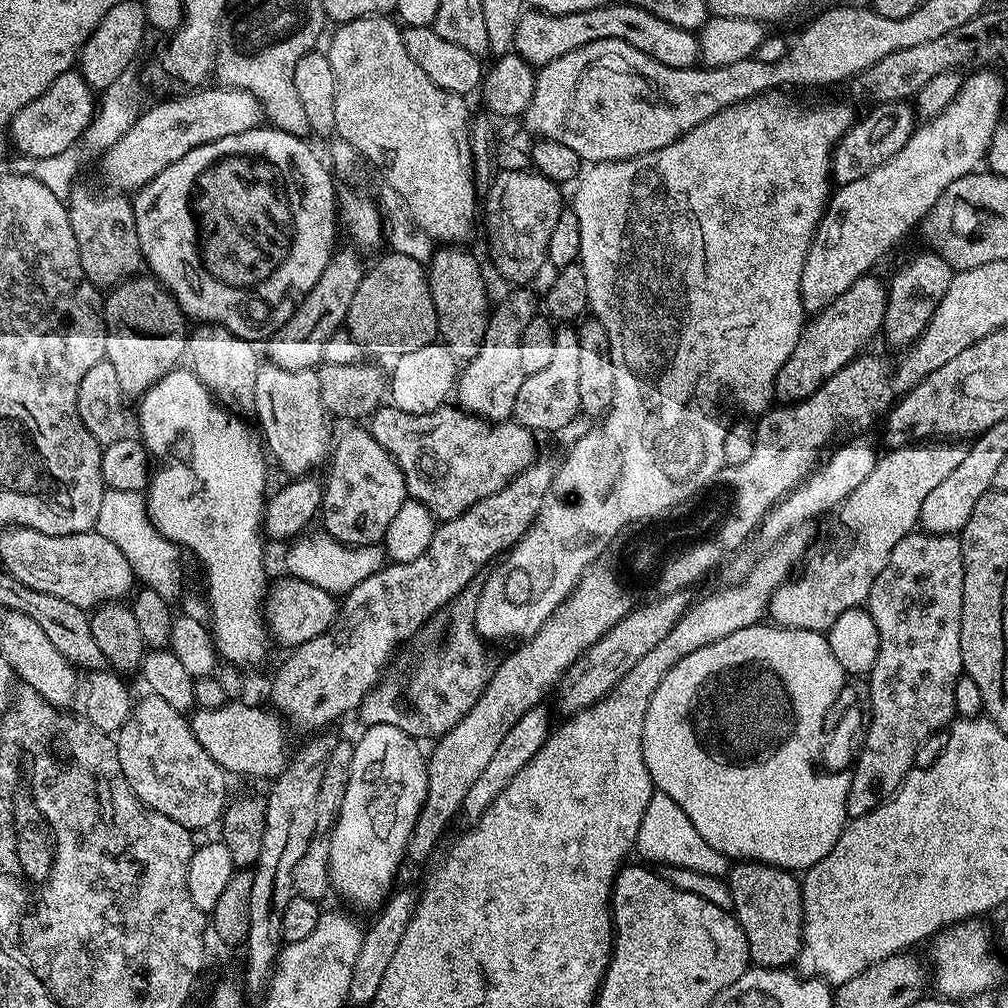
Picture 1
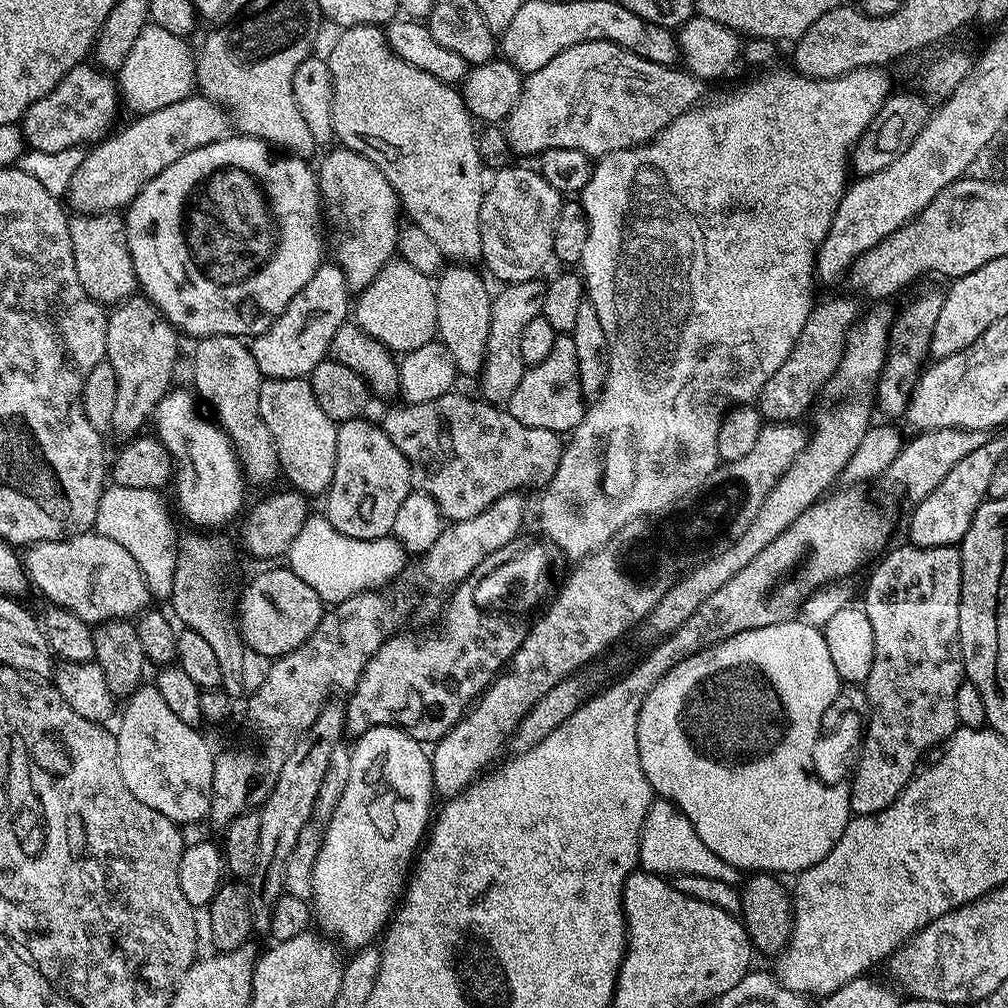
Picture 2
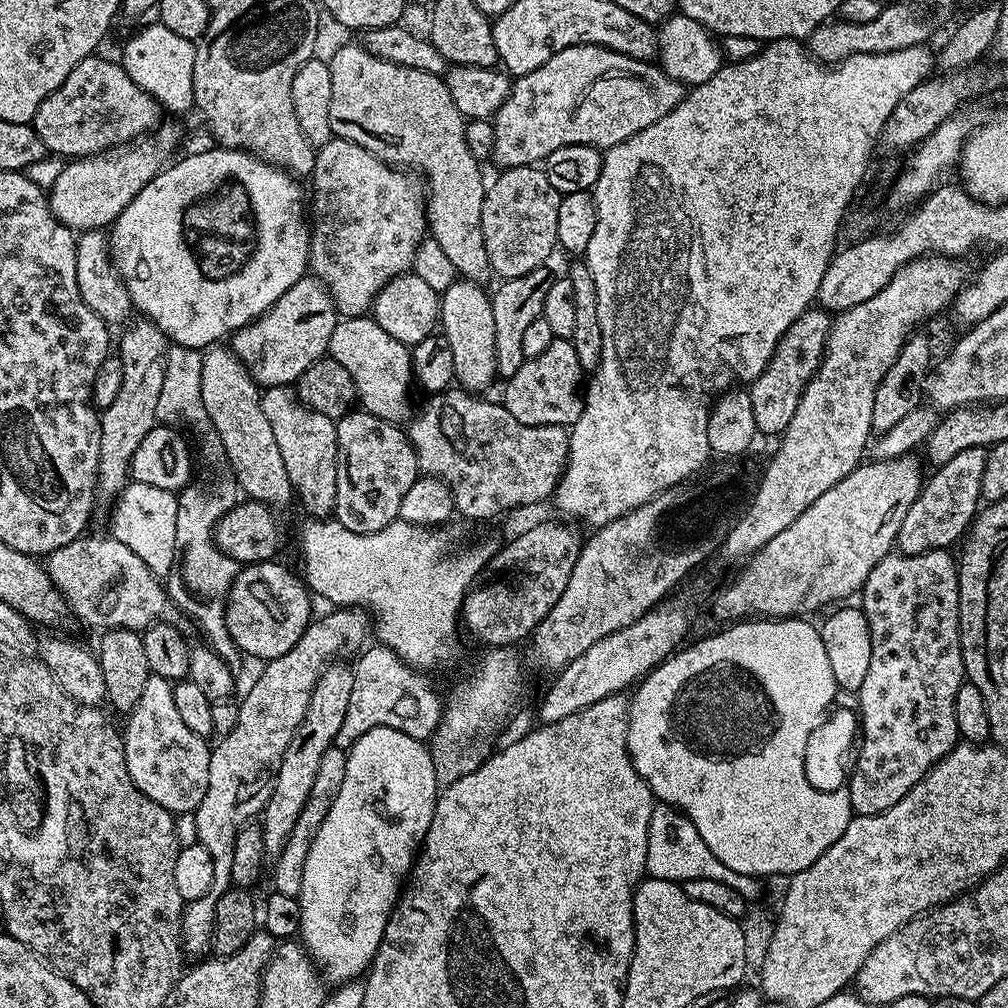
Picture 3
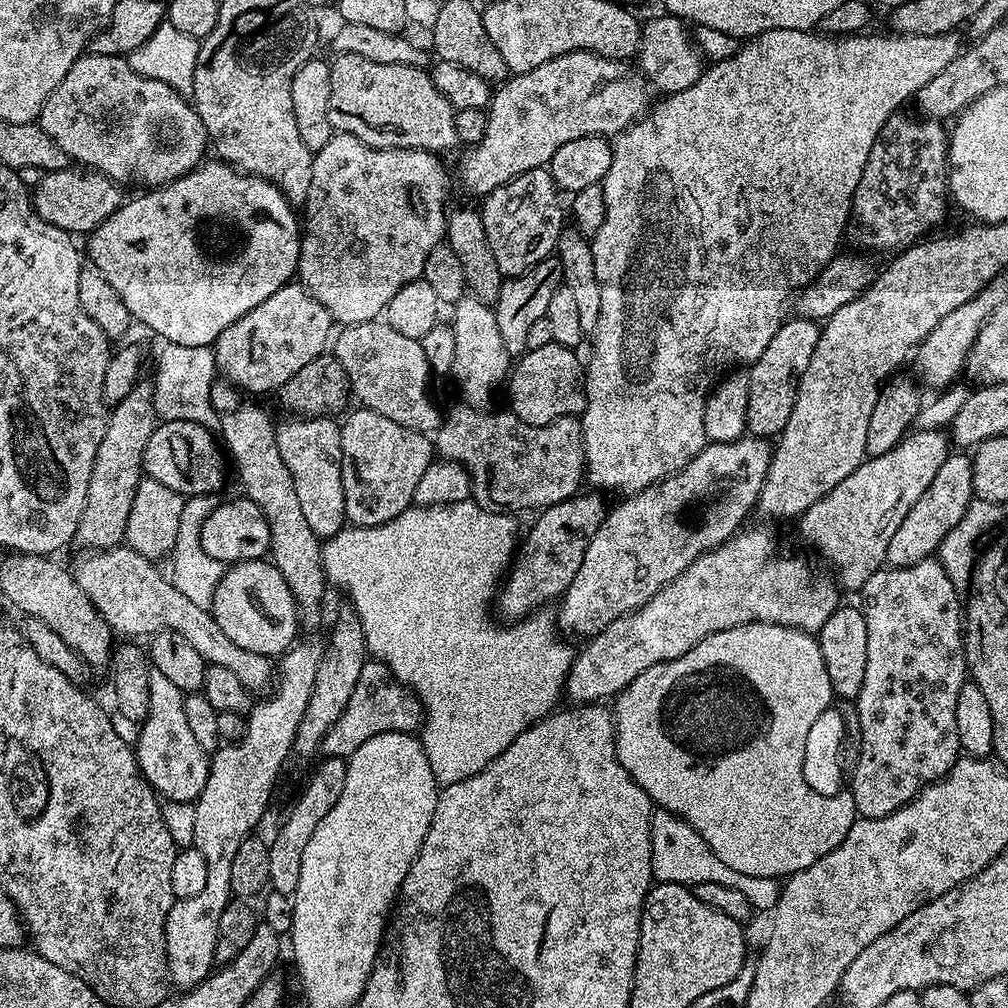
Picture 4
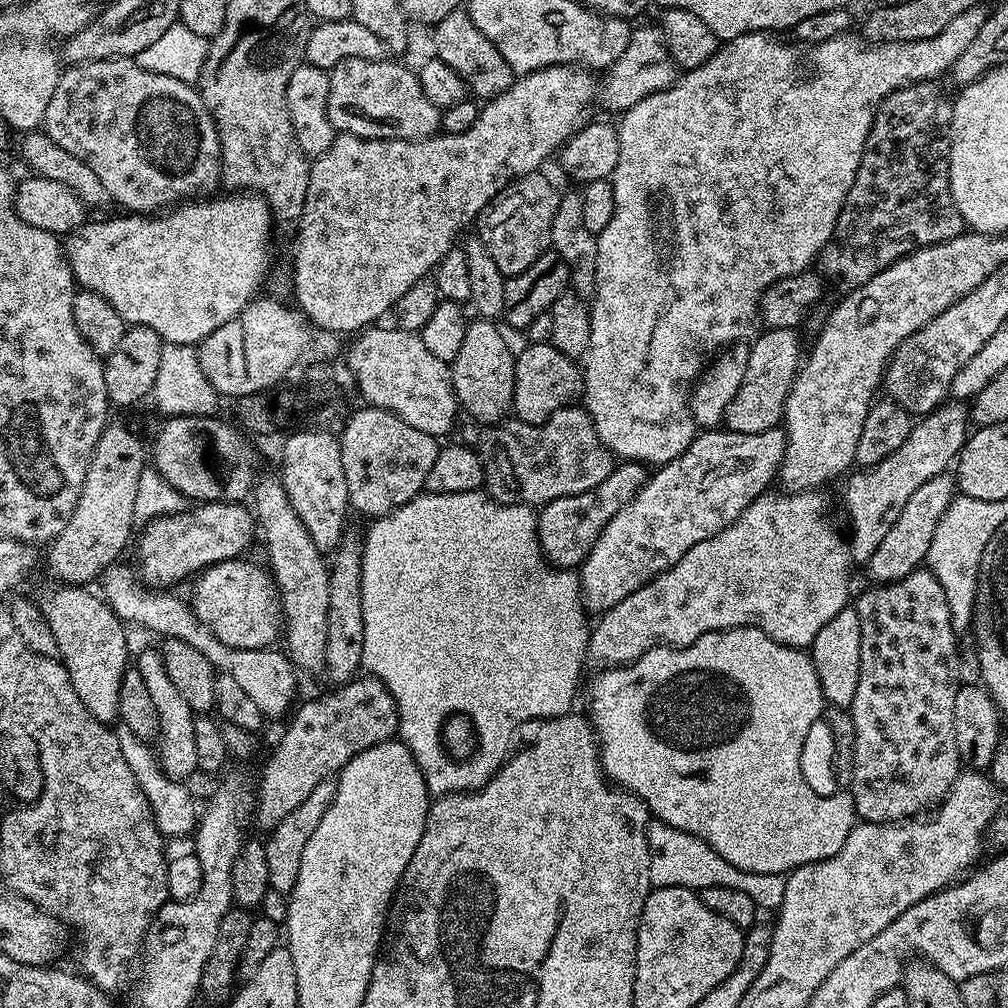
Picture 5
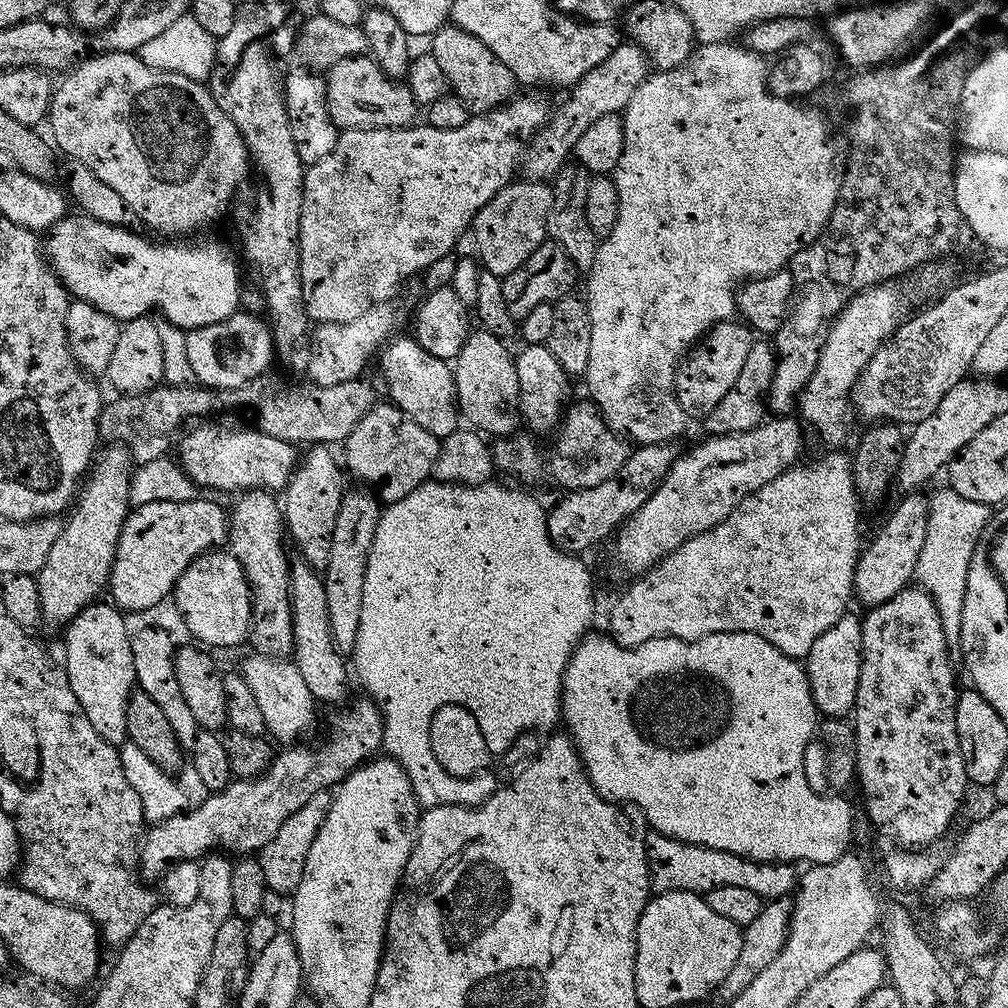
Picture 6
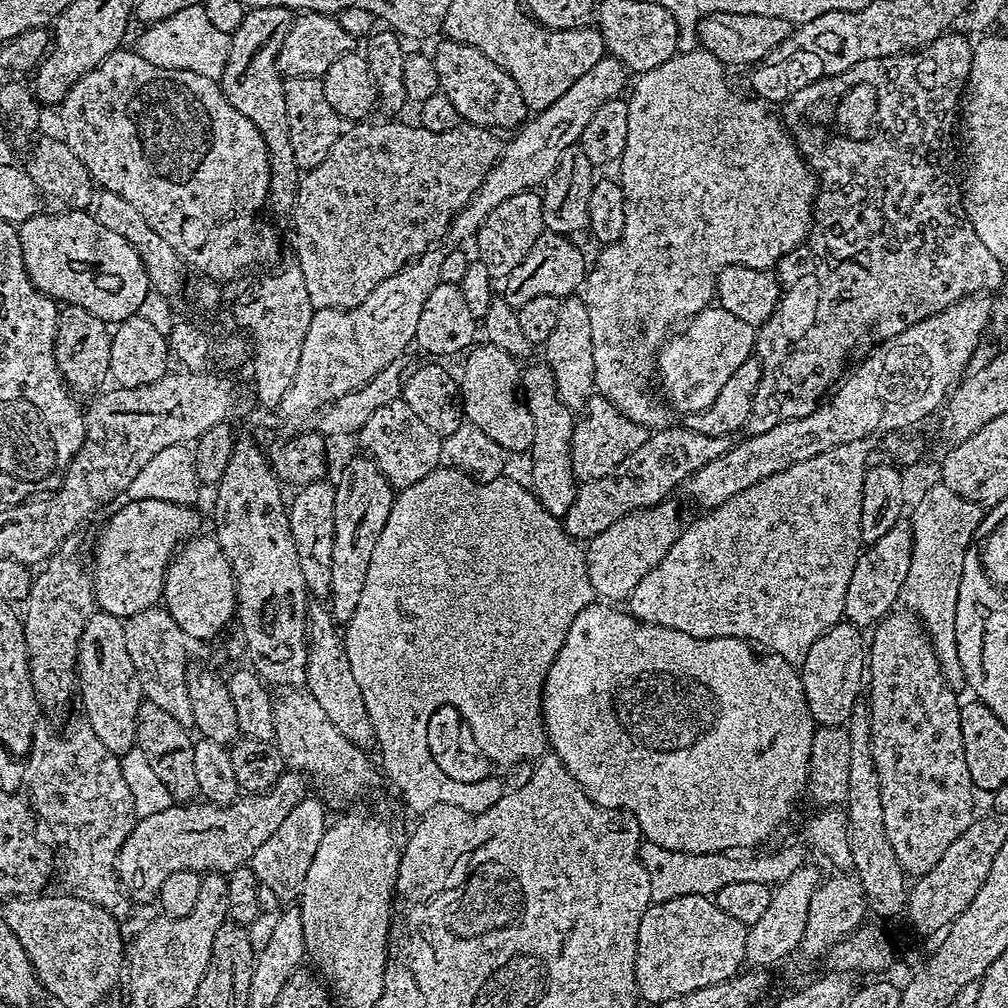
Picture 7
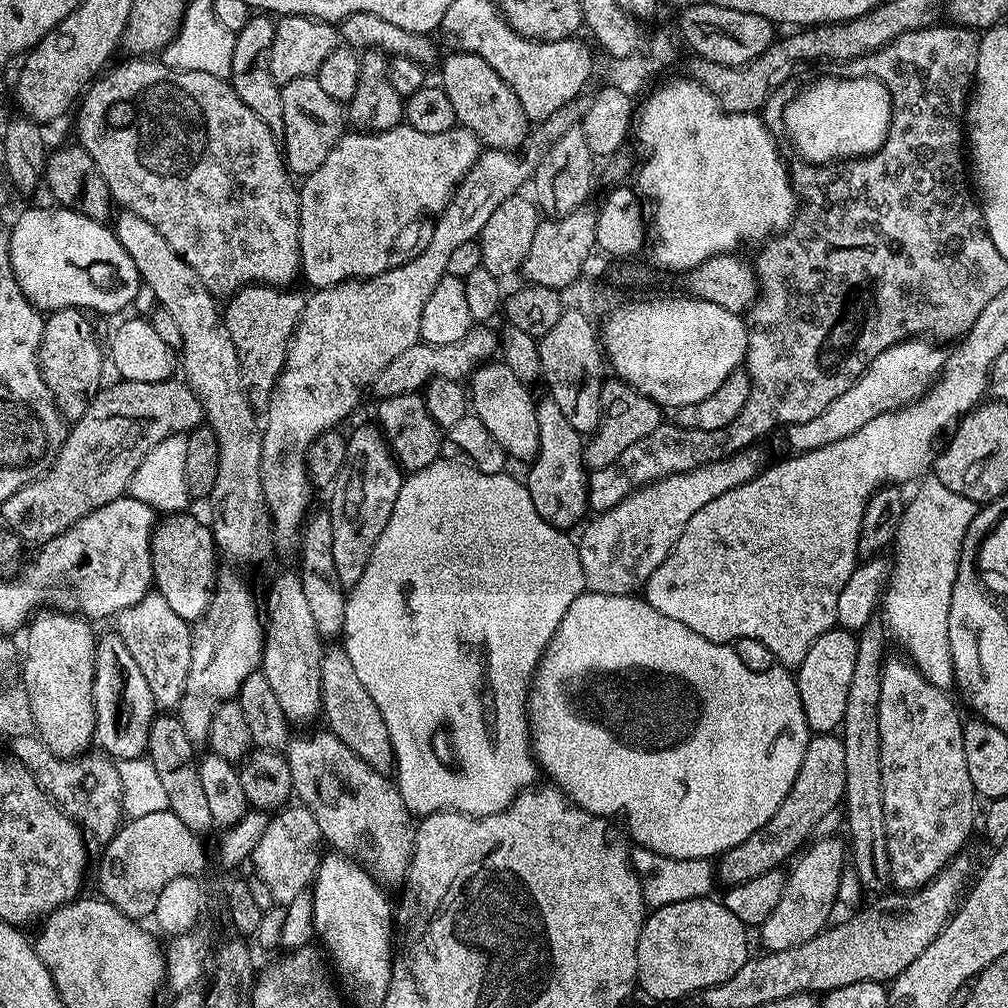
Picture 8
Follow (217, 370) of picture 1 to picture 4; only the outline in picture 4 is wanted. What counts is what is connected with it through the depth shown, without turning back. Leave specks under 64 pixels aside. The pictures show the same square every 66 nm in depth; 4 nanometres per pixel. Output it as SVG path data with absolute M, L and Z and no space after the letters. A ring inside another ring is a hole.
M216 382L210 390L210 402L221 423L218 436L223 447L225 444L232 455L236 476L244 491L241 493L247 500L254 502L258 510L262 510L270 526L270 563L276 567L278 574L282 574L282 578L286 578L286 586L290 586L290 594L303 623L316 624L320 620L320 603L324 600L326 589L320 558L322 540L314 534L314 530L310 530L302 514L302 505L298 503L298 493L294 490L294 478L290 478L290 469L286 462L282 462L282 454L278 450L277 425L272 424L267 410L259 408L252 400L255 399L246 398L241 389L229 382Z

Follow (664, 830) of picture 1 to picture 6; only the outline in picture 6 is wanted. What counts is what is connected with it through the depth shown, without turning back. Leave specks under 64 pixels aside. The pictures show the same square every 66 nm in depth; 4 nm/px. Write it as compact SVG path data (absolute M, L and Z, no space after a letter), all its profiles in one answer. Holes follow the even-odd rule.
M654 831L645 835L644 844L648 848L648 878L653 893L707 894L718 886L742 886L742 890L750 890L767 902L785 899L798 884L798 868L792 862L761 864L758 860L747 860L746 857L733 852L723 852L697 844L683 844L680 840Z

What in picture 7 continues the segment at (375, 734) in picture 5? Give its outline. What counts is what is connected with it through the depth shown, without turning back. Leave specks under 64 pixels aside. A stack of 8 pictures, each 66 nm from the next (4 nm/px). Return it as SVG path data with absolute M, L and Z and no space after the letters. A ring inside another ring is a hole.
M285 771L278 782L269 788L266 794L244 794L233 804L210 804L207 802L189 802L183 806L171 806L150 817L137 819L129 836L122 842L116 858L116 874L119 887L126 893L127 899L148 904L159 897L166 878L179 872L199 872L207 874L218 872L227 874L236 868L243 868L254 858L255 852L274 835L274 830L282 826L283 820L290 815L290 810L298 806L310 795L310 784L301 773Z

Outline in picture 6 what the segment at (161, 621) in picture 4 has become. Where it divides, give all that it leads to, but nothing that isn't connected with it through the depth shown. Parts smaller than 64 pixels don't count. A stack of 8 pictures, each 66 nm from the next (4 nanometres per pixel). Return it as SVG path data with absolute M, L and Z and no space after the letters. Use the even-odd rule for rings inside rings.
M251 655L245 658L244 665L239 665L238 671L246 686L250 686L258 706L262 709L267 735L273 741L281 740L281 745L284 746L292 746L303 741L300 739L303 738L304 732L310 731L312 723L316 720L318 702L310 694L310 690L304 687L302 674L289 659Z

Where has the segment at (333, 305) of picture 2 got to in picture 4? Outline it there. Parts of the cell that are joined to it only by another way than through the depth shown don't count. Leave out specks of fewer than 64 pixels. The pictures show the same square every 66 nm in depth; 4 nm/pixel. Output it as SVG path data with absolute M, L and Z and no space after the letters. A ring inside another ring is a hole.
M299 282L283 284L250 314L242 314L216 339L212 348L217 371L248 394L280 390L306 363L326 352L334 332L332 316Z

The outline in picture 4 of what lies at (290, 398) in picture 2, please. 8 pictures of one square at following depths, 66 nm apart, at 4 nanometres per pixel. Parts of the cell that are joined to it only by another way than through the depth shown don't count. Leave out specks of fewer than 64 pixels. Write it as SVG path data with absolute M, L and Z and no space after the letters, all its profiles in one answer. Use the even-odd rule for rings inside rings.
M327 416L288 418L276 429L276 441L278 450L282 454L282 462L290 469L290 478L294 478L294 490L298 493L298 503L302 505L302 514L306 517L306 523L310 530L321 538L327 538L340 532L345 527L344 511L346 510L346 498L342 494L342 438L340 437L340 424L335 419Z

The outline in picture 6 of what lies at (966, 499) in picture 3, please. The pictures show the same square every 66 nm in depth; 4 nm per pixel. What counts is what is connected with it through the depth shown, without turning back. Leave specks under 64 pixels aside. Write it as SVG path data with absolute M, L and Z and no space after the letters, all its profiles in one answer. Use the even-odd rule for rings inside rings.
M920 490L909 491L905 495L908 497L885 518L876 537L869 544L867 541L866 547L861 551L860 559L856 561L852 591L855 599L861 600L864 606L886 602L913 583L918 554L922 554L922 542L926 538L929 497L923 496L924 494Z

